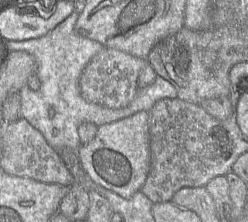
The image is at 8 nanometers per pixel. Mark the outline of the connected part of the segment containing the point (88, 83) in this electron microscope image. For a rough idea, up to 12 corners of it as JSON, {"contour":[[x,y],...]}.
{"contour":[[104,47],[79,85],[89,103],[128,106],[148,64]]}

